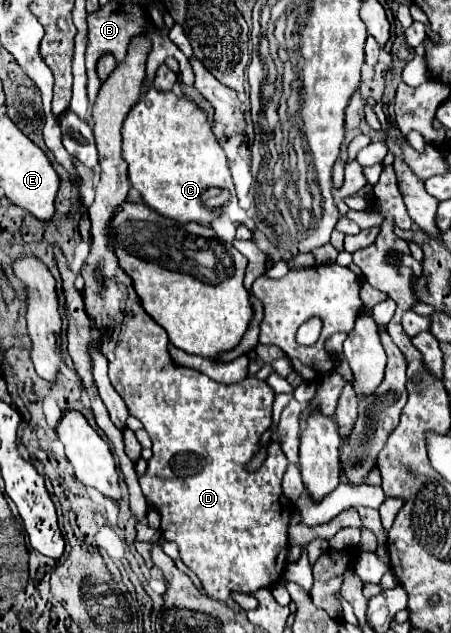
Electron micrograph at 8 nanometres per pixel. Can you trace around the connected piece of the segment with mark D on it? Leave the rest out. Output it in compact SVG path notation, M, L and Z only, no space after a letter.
M134 38L128 48L128 56L102 84L100 94L94 102L92 122L94 138L100 156L100 182L96 186L96 198L88 206L88 218L92 222L92 246L84 262L82 276L86 280L84 304L86 312L92 318L96 328L110 326L112 338L100 340L104 356L108 358L108 376L114 390L124 398L132 416L136 416L152 440L154 456L148 462L144 476L140 476L140 486L146 496L146 502L160 514L160 530L164 540L172 540L180 548L182 562L200 578L202 588L214 600L226 602L234 592L254 592L258 588L274 586L286 568L288 554L288 520L294 510L294 504L282 496L282 476L286 472L288 460L276 442L268 446L268 458L256 472L246 472L244 464L258 450L260 436L272 424L272 400L274 390L256 378L244 378L238 384L220 384L206 374L174 366L168 356L168 336L162 326L158 326L140 306L136 292L132 290L132 280L118 268L116 256L108 250L104 242L106 222L120 208L120 202L126 200L130 190L126 162L120 154L122 144L122 122L132 110L132 104L138 102L142 94L144 66L148 56L148 40Z

